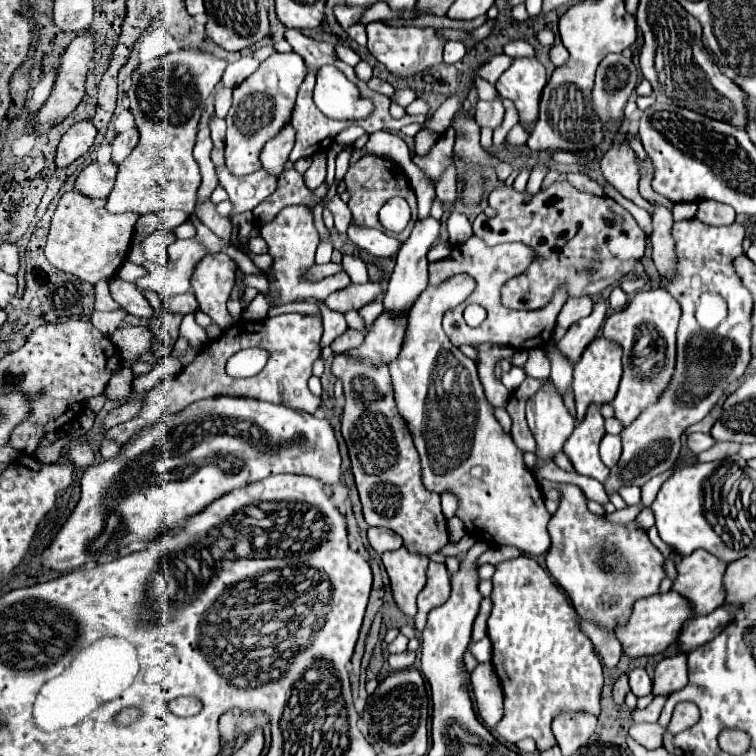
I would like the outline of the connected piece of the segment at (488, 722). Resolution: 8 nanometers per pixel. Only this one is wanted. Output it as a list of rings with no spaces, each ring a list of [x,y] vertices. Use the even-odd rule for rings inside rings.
[[[491,662],[479,664],[471,672],[471,686],[475,692],[475,702],[481,720],[489,728],[497,726],[503,714],[503,690]]]

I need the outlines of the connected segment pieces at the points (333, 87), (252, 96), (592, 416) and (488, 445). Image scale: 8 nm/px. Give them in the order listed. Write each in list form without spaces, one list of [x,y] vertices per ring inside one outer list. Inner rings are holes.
[[[323,66],[321,75],[316,74],[313,100],[317,108],[333,120],[363,120],[375,110],[373,100],[363,98],[357,86],[347,80],[345,74],[339,74],[335,66]],[[320,92],[321,104],[316,105]]]
[[[273,54],[261,66],[257,68],[255,74],[251,74],[247,80],[243,80],[235,90],[233,90],[233,106],[227,112],[227,140],[225,140],[225,164],[227,168],[241,176],[241,174],[251,174],[261,170],[259,154],[269,142],[269,138],[275,138],[285,124],[291,120],[293,104],[297,98],[297,90],[301,82],[295,78],[297,76],[297,54]],[[291,82],[297,82],[297,86],[291,86]]]
[[[597,404],[589,406],[585,418],[563,446],[563,452],[569,456],[577,474],[597,478],[601,484],[609,478],[609,468],[599,458],[599,442],[605,436],[603,422],[605,418],[601,416],[601,408]]]
[[[453,276],[447,282],[431,288],[427,286],[423,294],[417,298],[409,312],[409,326],[405,332],[405,340],[401,346],[399,356],[389,364],[393,388],[395,388],[395,402],[405,418],[415,448],[421,456],[421,480],[429,492],[451,490],[459,496],[459,518],[463,520],[467,534],[477,540],[485,540],[495,546],[515,546],[527,556],[539,556],[549,550],[549,534],[547,524],[551,514],[543,504],[543,492],[535,476],[523,462],[523,452],[513,444],[511,434],[507,434],[501,424],[493,416],[493,408],[483,394],[483,386],[477,378],[475,362],[463,356],[445,336],[441,328],[443,312],[463,302],[475,284],[469,276]]]

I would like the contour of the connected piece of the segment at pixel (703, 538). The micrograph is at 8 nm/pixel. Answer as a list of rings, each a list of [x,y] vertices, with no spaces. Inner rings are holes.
[[[705,462],[705,464],[693,464],[675,470],[669,480],[663,482],[655,504],[651,504],[651,510],[655,514],[655,526],[659,530],[659,536],[665,544],[673,548],[677,556],[689,556],[693,550],[703,548],[717,556],[723,562],[733,562],[739,558],[739,550],[723,542],[723,538],[713,530],[713,526],[705,520],[703,512],[703,482],[713,476],[721,468],[721,462]]]

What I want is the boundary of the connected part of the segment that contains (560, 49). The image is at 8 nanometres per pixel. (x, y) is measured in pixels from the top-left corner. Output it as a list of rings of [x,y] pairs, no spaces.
[[[555,44],[549,54],[551,54],[551,62],[553,62],[555,66],[563,66],[563,64],[569,60],[569,52],[565,50],[563,44]]]

